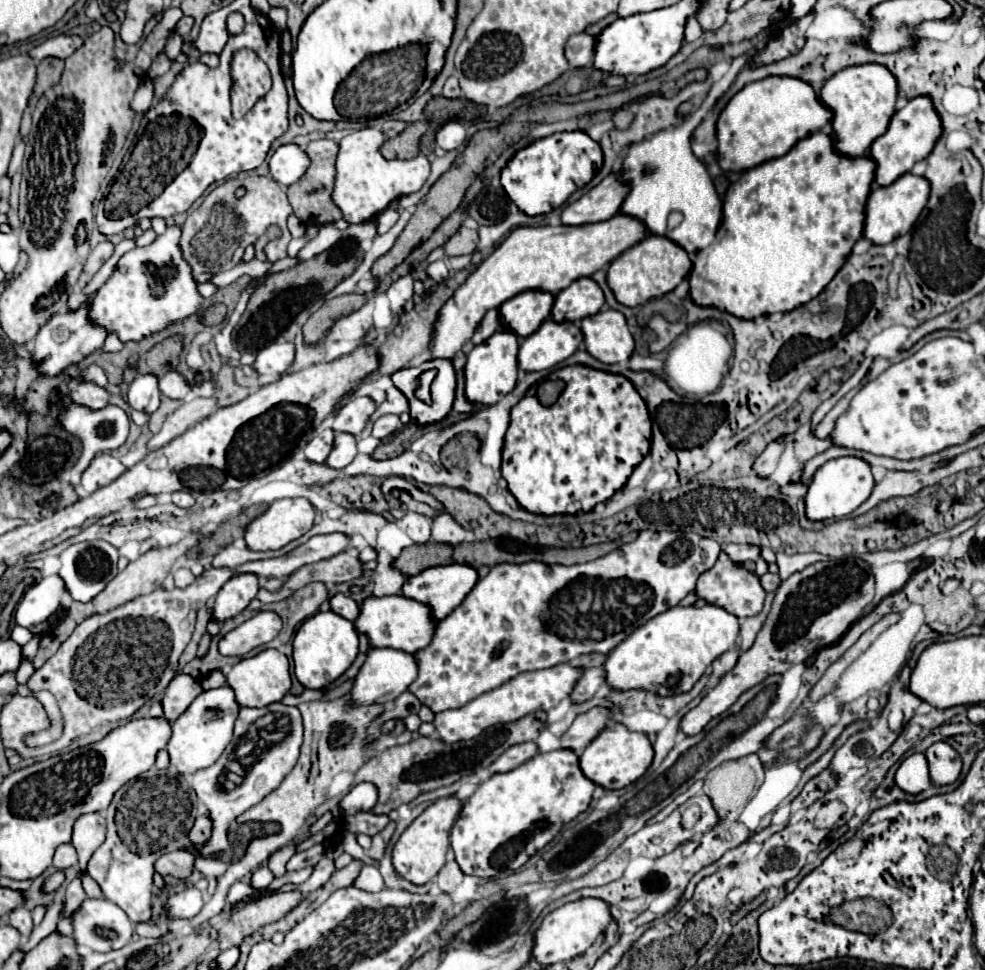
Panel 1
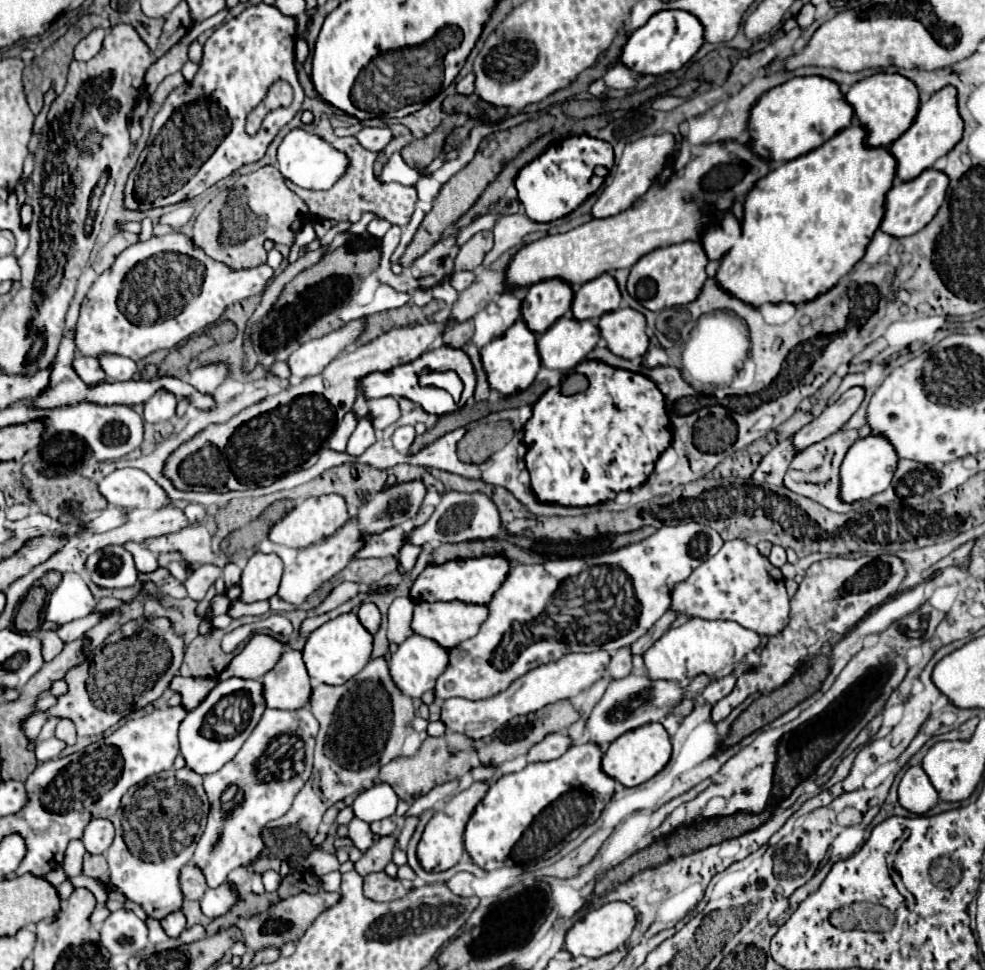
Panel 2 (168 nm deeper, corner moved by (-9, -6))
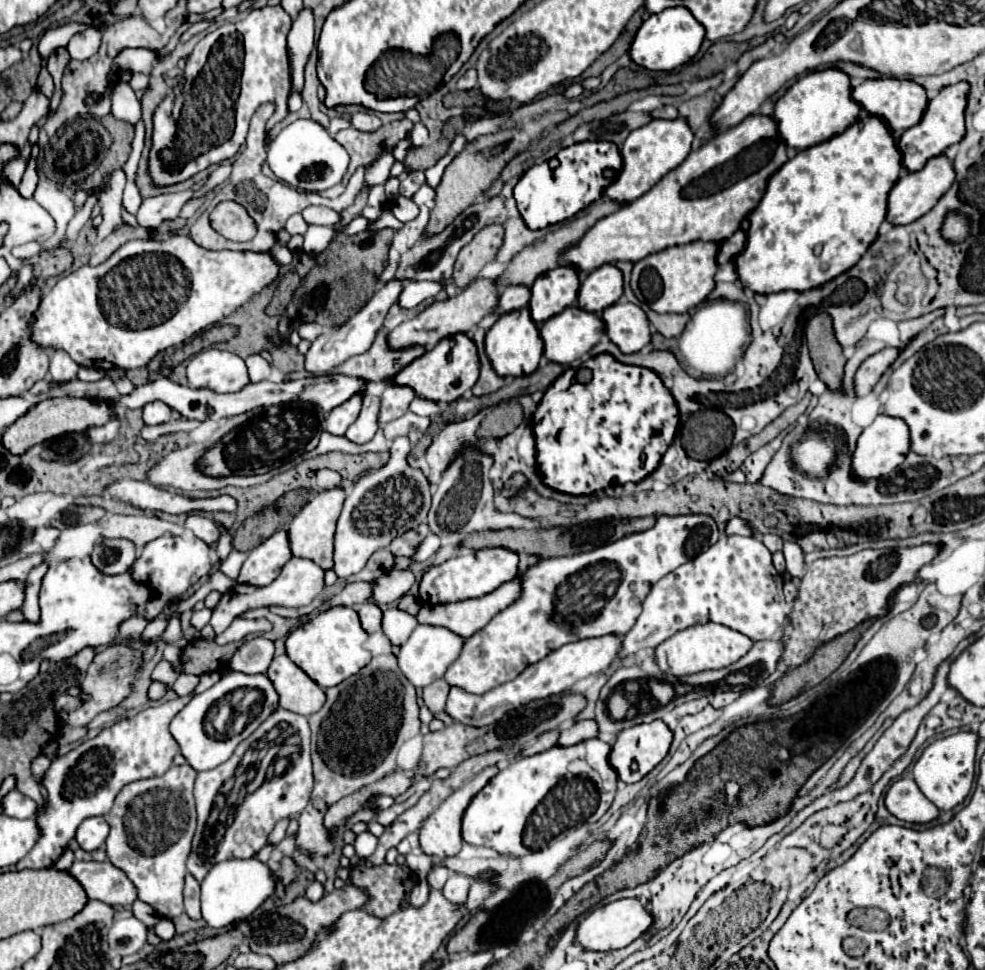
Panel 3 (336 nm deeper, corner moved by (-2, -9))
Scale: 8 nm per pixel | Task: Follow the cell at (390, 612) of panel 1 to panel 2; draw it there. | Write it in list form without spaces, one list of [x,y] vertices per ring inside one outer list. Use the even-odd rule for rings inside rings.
[[[449,601],[449,603],[415,603],[413,619],[411,619],[411,631],[415,635],[427,637],[441,645],[443,649],[453,649],[461,641],[473,637],[479,629],[479,625],[487,617],[487,605],[461,605],[461,601]]]

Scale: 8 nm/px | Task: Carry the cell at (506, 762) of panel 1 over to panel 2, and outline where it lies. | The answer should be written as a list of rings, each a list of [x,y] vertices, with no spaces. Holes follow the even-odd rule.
[[[551,733],[545,737],[541,743],[533,745],[527,753],[527,763],[537,763],[537,761],[551,761],[561,757],[571,745],[571,739],[565,733]]]

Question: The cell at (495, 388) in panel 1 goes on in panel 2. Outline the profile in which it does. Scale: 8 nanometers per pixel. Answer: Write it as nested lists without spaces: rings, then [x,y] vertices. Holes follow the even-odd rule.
[[[519,319],[501,337],[493,339],[491,343],[487,343],[481,349],[481,361],[483,361],[483,369],[487,373],[491,391],[499,391],[503,397],[511,397],[511,395],[525,391],[533,383],[533,379],[541,367],[541,361],[537,357],[535,333],[525,329],[525,323]]]

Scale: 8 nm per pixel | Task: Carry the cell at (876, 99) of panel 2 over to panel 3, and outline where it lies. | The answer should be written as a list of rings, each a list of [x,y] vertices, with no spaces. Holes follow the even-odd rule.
[[[874,78],[874,80],[864,80],[860,86],[854,88],[852,92],[854,100],[870,114],[874,116],[882,116],[888,126],[894,132],[912,128],[920,122],[926,106],[928,106],[928,98],[926,98],[926,90],[912,82],[912,80],[898,80],[898,78]]]

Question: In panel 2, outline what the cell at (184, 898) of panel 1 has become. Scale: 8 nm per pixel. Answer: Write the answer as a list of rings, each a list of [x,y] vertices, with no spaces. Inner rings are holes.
[[[225,883],[217,889],[207,889],[205,891],[205,895],[201,899],[201,911],[209,919],[215,919],[215,917],[225,915],[237,901],[239,901],[237,893],[233,891],[233,887],[229,883]]]

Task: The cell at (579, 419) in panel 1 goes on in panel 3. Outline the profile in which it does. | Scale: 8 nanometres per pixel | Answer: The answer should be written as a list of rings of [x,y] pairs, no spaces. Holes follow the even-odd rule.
[[[612,354],[592,356],[582,364],[582,368],[592,370],[592,380],[588,384],[580,384],[576,380],[578,368],[568,368],[546,390],[532,418],[536,450],[538,450],[536,458],[544,482],[558,492],[574,496],[594,494],[602,488],[626,482],[640,482],[652,470],[656,470],[660,458],[674,440],[678,428],[676,400],[656,372],[642,366],[622,364]]]

